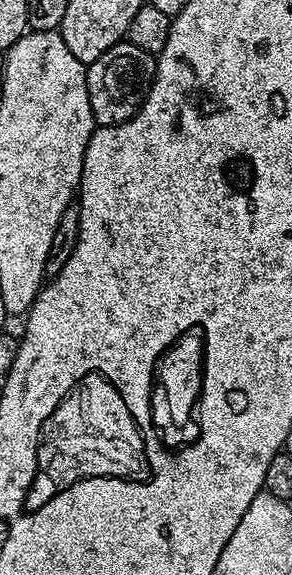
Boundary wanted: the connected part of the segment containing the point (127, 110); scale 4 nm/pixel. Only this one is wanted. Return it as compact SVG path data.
M123 40L115 47L103 51L95 63L87 66L87 95L91 99L93 120L98 126L118 125L134 117L141 109L157 70L156 56Z

